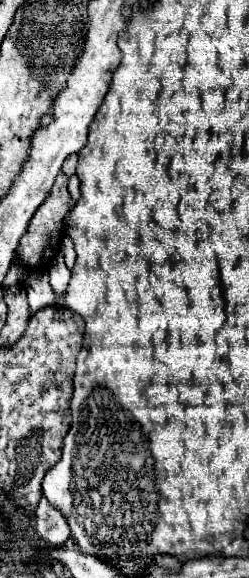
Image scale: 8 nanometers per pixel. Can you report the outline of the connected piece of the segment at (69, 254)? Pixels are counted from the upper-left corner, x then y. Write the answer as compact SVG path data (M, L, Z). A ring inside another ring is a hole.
M64 236L62 238L62 242L61 244L63 244L64 247L64 260L65 263L67 265L67 267L72 270L74 263L75 263L75 259L76 259L76 253L73 249L73 242L70 239L70 237L68 236Z

